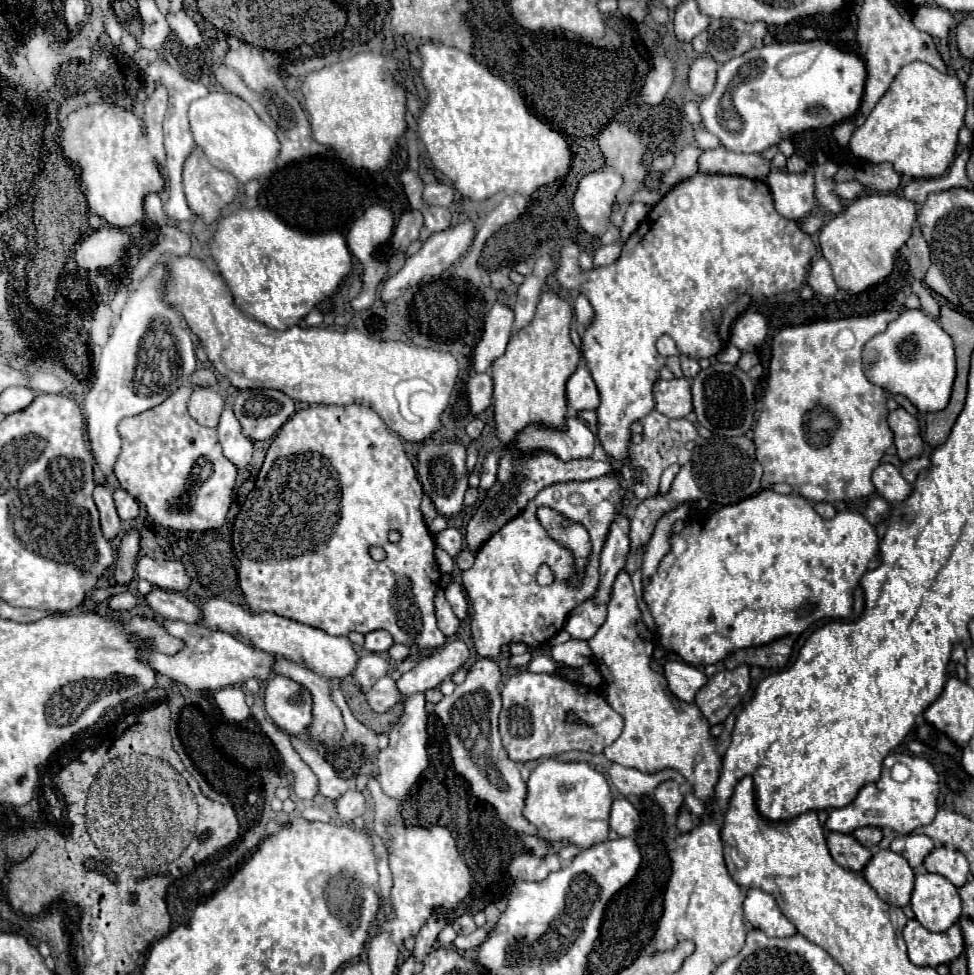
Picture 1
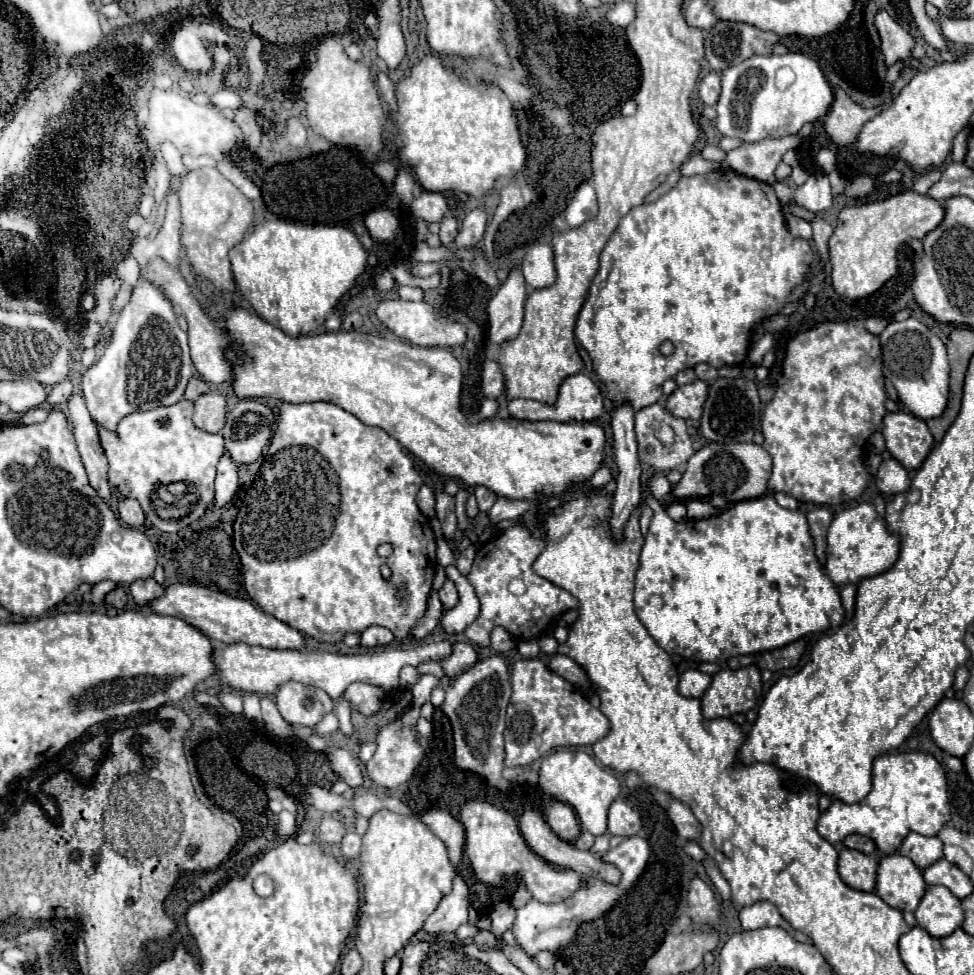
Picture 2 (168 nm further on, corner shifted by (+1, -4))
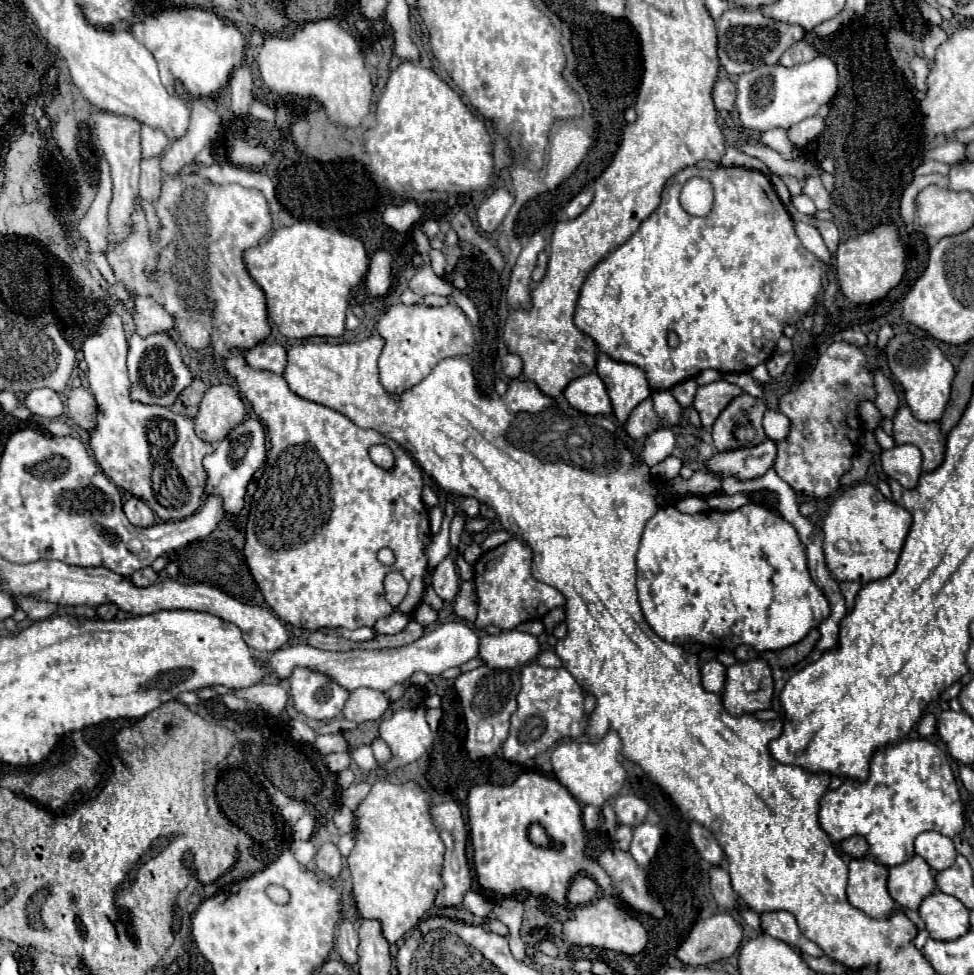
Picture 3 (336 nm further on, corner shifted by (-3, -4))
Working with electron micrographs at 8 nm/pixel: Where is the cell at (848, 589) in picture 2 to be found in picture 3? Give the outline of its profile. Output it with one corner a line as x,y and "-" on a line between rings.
840,582
840,590
842,590
842,596
846,600
846,608
848,610
854,608
854,598
856,598
860,588
862,588
860,582

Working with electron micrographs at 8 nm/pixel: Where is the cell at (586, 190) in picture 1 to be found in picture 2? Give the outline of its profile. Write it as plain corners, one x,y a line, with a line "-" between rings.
584,182
584,184
578,186
572,202
564,210
566,222
568,222
570,228
578,228
580,224
594,220
596,212
598,212
598,204
596,204
594,186
592,186
592,182

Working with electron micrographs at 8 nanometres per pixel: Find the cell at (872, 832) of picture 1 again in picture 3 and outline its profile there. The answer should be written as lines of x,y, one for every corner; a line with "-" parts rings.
852,836
852,838
842,840
840,848
850,858
864,858
868,854
868,842
862,836

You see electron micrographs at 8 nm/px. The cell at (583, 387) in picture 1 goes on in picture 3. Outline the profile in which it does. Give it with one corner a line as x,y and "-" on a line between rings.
590,372
582,378
576,378
564,390
566,400
572,408
586,412
586,414
610,414
612,404
606,392
604,382
596,372

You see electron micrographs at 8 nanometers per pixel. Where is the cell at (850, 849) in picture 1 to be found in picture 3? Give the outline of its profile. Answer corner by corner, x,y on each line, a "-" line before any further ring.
872,858
850,860
846,886
848,902
870,918
888,918
896,912
896,902
888,894
888,868

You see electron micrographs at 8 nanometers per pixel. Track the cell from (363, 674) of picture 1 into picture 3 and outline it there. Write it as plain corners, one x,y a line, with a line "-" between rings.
358,688
350,694
350,700
346,702
342,714
346,720
352,722
366,722
366,720
378,720
384,710
388,708
388,698
372,688

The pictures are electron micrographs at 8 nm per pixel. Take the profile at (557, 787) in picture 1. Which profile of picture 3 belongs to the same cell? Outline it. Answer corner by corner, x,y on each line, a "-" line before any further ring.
608,730
600,742
558,744
552,752
554,776
560,780
562,786
570,790
570,794
576,800
580,800
582,804
592,804
600,808
608,798
620,792
626,780
626,770
620,762
620,752
622,752
622,742
614,730

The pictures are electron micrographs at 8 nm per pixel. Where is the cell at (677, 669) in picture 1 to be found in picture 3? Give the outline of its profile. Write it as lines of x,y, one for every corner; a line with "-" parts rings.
710,660
702,666
702,686
708,692
722,694
726,684
726,666
720,664
718,660

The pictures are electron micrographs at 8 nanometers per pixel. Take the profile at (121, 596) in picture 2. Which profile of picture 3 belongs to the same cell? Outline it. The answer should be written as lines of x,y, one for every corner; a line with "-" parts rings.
102,604
96,608
96,616
100,620
114,620
116,618
116,612
118,612
118,606
116,604

